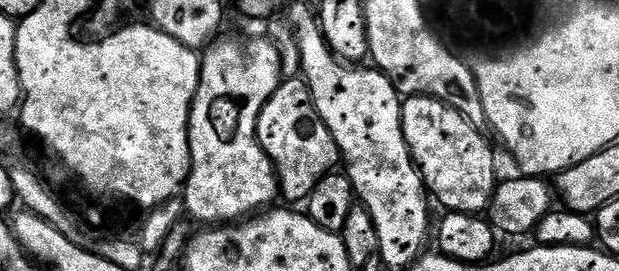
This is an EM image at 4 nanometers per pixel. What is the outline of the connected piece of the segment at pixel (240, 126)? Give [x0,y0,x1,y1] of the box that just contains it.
[181,37,282,227]

